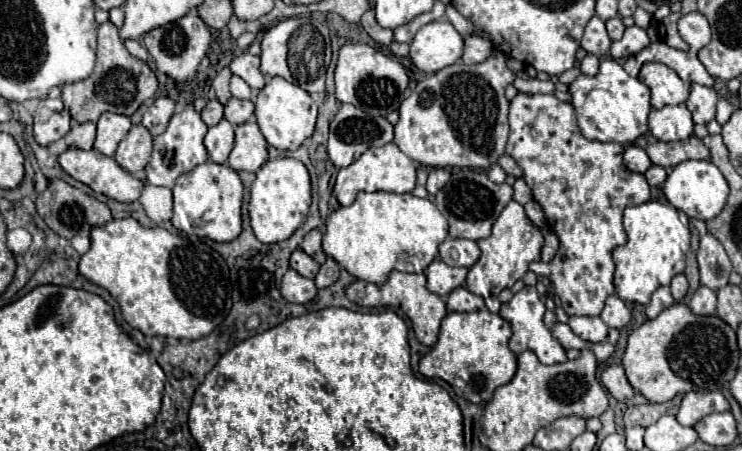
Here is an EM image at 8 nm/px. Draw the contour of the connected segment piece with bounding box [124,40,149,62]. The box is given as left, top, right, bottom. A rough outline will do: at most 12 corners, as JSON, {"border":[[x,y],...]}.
{"border":[[124,41],[133,56],[145,62],[149,53],[140,41]]}

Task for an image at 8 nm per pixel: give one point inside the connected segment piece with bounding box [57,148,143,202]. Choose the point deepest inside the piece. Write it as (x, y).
(101, 173)

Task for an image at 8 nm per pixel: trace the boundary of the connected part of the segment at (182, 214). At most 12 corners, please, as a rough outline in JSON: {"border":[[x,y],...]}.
{"border":[[227,164],[177,178],[179,232],[231,242],[243,184]]}

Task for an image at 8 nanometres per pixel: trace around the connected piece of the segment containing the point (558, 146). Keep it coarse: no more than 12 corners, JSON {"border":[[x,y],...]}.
{"border":[[517,94],[507,154],[561,240],[547,276],[569,316],[615,292],[623,210],[649,200],[625,148],[571,104]]}

